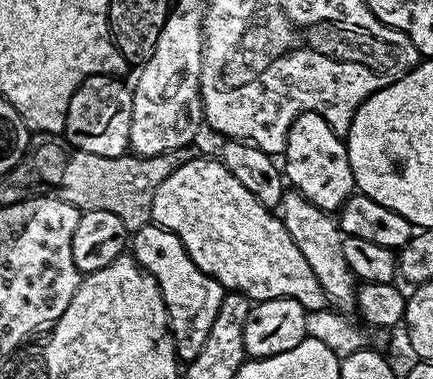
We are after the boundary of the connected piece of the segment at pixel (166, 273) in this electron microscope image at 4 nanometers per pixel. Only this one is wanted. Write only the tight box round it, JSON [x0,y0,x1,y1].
[130,223,226,362]

